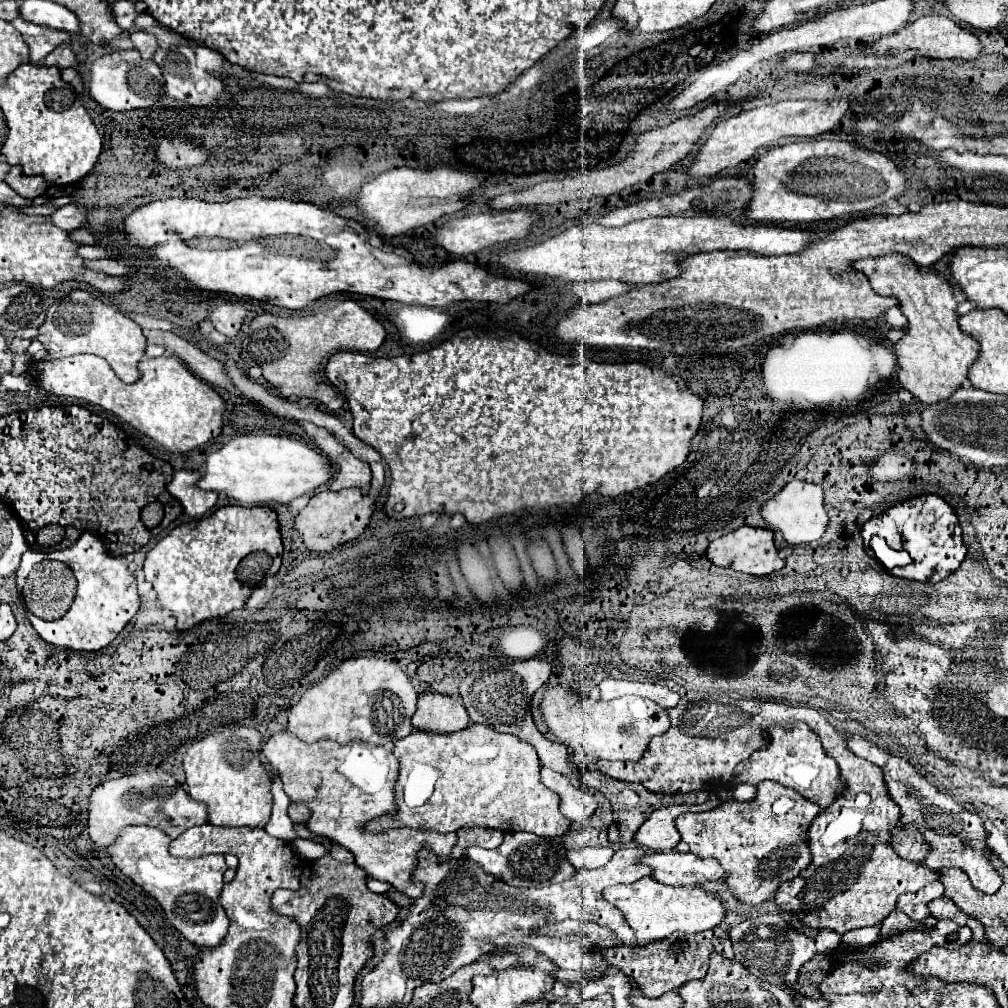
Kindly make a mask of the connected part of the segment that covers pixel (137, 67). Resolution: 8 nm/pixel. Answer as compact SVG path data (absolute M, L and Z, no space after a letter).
M112 51L96 57L90 65L88 95L110 111L128 111L140 107L152 107L164 93L164 79L154 61L146 61L138 51Z

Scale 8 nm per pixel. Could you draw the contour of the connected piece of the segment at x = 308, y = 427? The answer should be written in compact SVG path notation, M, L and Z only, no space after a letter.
M296 421L306 435L328 455L328 459L336 465L336 481L330 485L330 491L340 491L340 489L360 489L364 495L370 491L370 479L372 471L370 465L356 459L344 445L340 445L326 429L316 427L306 421Z

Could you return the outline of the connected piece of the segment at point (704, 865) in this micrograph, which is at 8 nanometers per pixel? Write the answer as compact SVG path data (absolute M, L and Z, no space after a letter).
M660 851L660 853L650 853L642 857L642 863L652 869L652 877L656 881L666 883L666 885L696 885L702 889L708 889L708 885L714 885L714 891L716 891L716 881L724 875L724 869L718 865L716 859L700 859L694 853Z

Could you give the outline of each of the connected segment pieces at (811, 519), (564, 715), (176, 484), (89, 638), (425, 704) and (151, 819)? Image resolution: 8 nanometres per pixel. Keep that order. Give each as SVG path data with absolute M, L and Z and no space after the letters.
M794 479L794 481L786 483L780 489L780 493L776 493L776 497L762 503L760 513L762 513L762 519L766 521L766 525L770 529L778 529L782 533L782 537L792 545L810 543L810 541L820 539L828 525L828 515L822 505L822 487L816 483L808 483L808 481Z
M554 687L546 691L542 699L542 711L544 711L544 719L548 727L552 729L552 733L558 737L558 741L562 741L570 749L572 759L584 767L594 765L600 759L638 761L644 755L644 749L648 749L648 741L660 733L666 733L670 725L668 711L658 707L654 701L640 699L640 697L620 697L614 701L590 701L588 697L578 697L576 693L572 695L562 687Z
M184 469L184 471L178 471L166 487L168 493L182 503L186 515L190 515L194 519L210 513L218 499L218 493L214 493L214 491L198 489L198 485L196 485L198 479L200 479L200 473Z
M84 533L72 547L62 551L52 551L50 559L66 563L78 581L78 593L68 609L68 613L56 621L42 621L28 615L36 633L54 647L64 647L72 651L98 651L106 647L132 619L140 607L140 597L136 591L136 579L128 571L126 557L110 557L102 541L92 533Z
M422 693L412 723L420 731L456 733L470 727L470 717L458 699L438 693Z
M142 771L134 775L124 775L120 779L110 779L100 783L90 795L90 839L100 845L112 845L120 831L128 825L150 825L162 829L168 837L176 839L186 829L202 825L208 821L208 809L204 803L194 801L180 783L170 773L164 771Z

